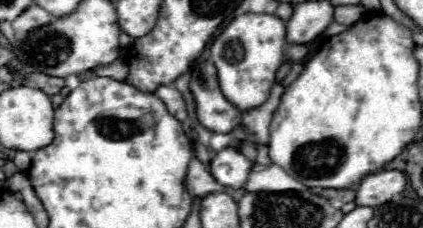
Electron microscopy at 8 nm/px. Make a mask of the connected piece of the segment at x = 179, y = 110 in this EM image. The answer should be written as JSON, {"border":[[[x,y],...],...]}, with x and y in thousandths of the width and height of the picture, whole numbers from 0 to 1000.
{"border":[[[407,368],[374,377],[374,395],[364,412],[392,456],[392,474],[397,474],[397,491],[407,509],[416,509],[421,526],[435,526],[440,518],[440,447],[435,447],[430,412]]]}

